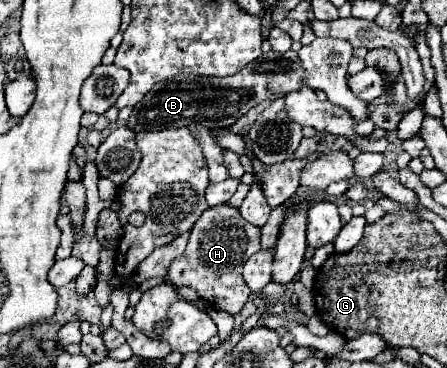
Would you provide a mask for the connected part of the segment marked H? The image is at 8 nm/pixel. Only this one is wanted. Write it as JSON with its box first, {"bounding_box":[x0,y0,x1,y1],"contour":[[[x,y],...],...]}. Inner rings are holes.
{"bounding_box":[169,203,261,315],"contour":[[[231,203],[209,207],[203,217],[191,229],[191,237],[187,243],[185,253],[171,263],[169,267],[169,281],[175,287],[193,287],[201,295],[201,299],[209,301],[221,311],[231,315],[239,313],[247,303],[251,289],[241,277],[245,261],[261,249],[259,243],[259,227],[245,221],[237,207]]]}

